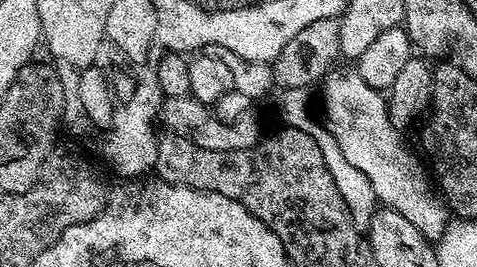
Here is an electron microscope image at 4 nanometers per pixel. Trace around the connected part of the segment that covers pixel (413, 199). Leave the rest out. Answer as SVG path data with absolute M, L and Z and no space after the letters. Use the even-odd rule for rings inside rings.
M354 67L342 69L339 73L326 73L321 87L325 124L336 137L345 158L368 177L377 200L385 208L400 211L400 215L404 215L404 219L408 219L416 231L423 233L427 241L437 242L444 235L448 224L447 206L419 154L414 154L406 146L402 138L405 136L390 122L387 98L379 90L364 83Z

